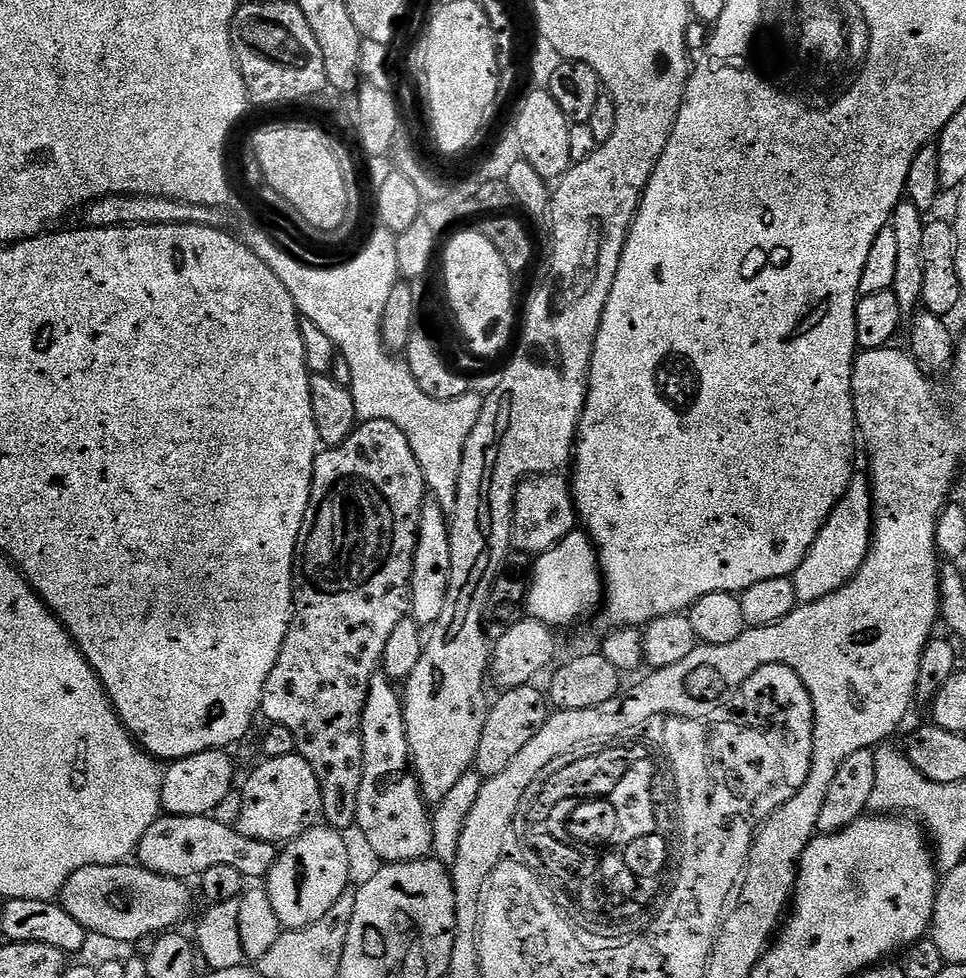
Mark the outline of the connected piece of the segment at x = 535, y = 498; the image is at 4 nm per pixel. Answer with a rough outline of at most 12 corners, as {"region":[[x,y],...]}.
{"region":[[562,474],[523,481],[512,545],[535,558],[578,524]]}

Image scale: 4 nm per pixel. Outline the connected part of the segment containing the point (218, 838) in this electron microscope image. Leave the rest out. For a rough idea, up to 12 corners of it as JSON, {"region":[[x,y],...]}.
{"region":[[215,815],[157,816],[141,868],[175,880],[210,866],[267,877],[277,845]]}

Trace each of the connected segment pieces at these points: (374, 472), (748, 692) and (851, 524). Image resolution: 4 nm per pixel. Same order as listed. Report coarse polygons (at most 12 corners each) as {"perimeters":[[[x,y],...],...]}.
{"perimeters":[[[394,422],[314,462],[260,712],[352,828],[426,485]],[[785,664],[741,684],[747,723],[790,762],[813,764],[813,702]],[[853,475],[790,577],[813,604],[854,579],[868,557],[872,485]]]}

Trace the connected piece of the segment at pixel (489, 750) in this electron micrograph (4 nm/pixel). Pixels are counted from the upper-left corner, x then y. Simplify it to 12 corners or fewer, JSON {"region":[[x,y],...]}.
{"region":[[501,691],[487,709],[474,771],[502,774],[546,726],[547,695]]}

